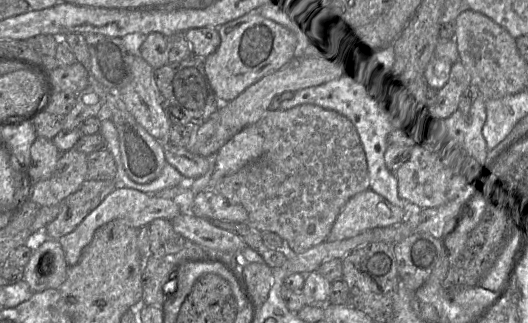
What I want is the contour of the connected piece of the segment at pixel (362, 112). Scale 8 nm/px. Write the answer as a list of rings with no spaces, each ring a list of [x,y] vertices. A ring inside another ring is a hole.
[[[388,49],[357,66],[335,73],[319,85],[283,93],[280,97],[287,100],[281,102],[279,109],[288,110],[303,104],[313,104],[348,118],[355,126],[365,151],[369,188],[392,204],[404,207],[405,202],[399,196],[398,181],[395,174],[387,168],[384,157],[392,127],[388,113],[390,74],[391,49]]]

